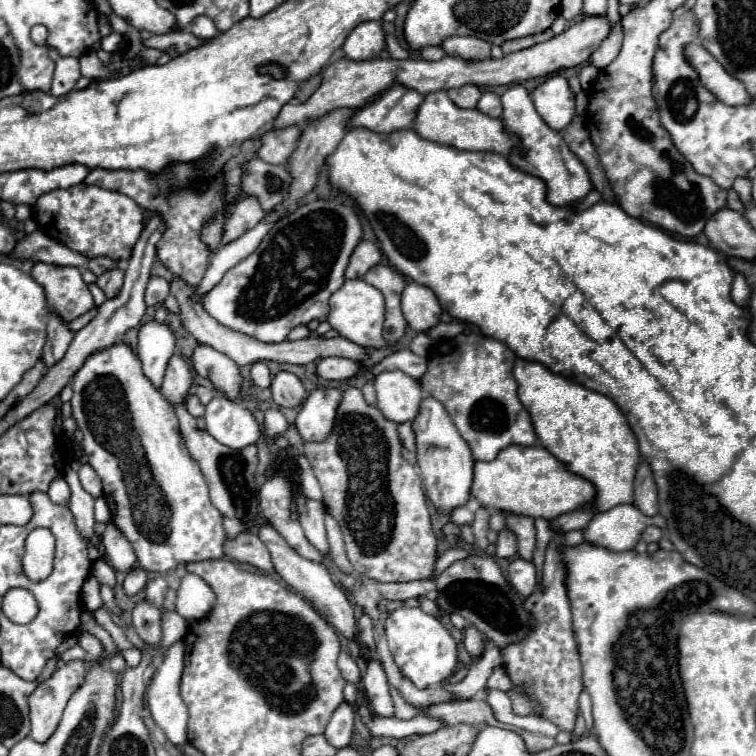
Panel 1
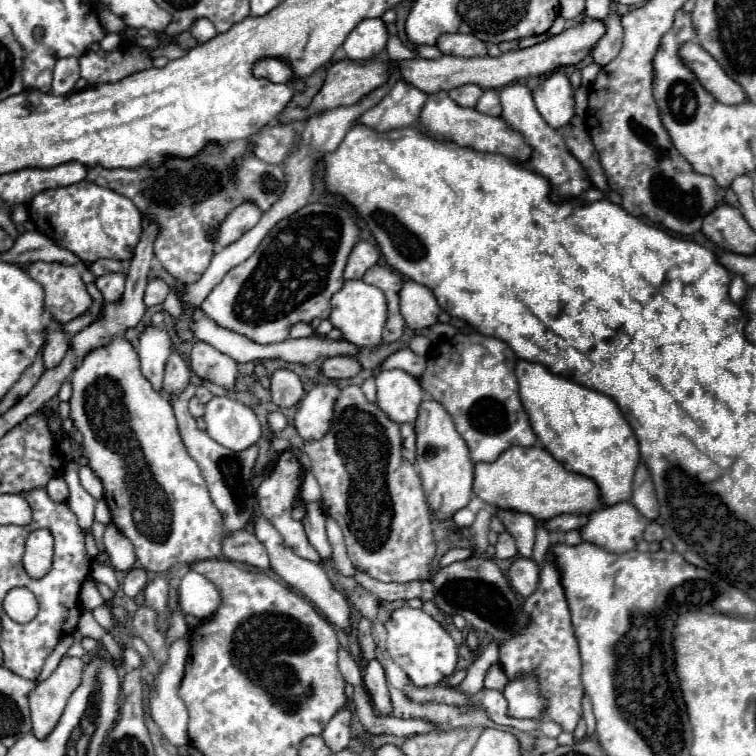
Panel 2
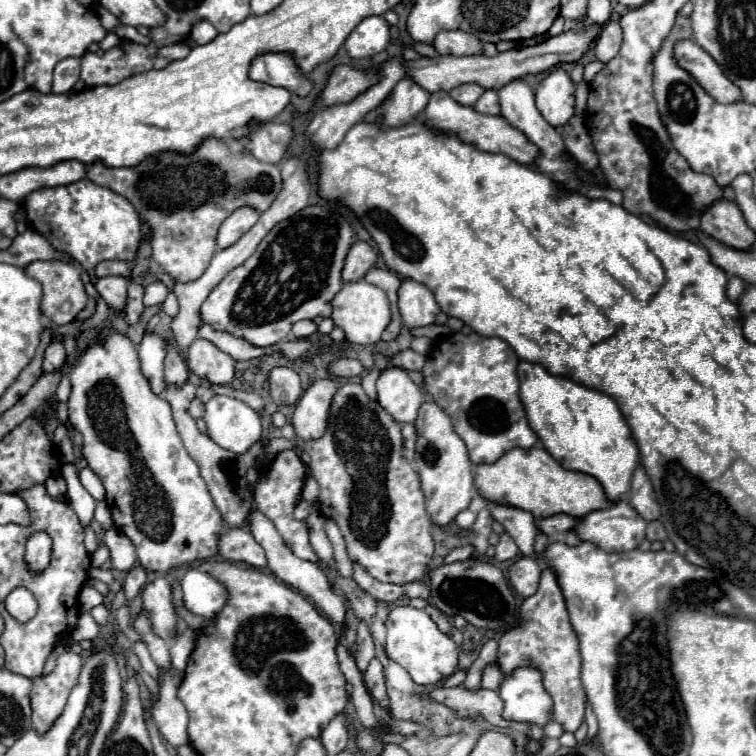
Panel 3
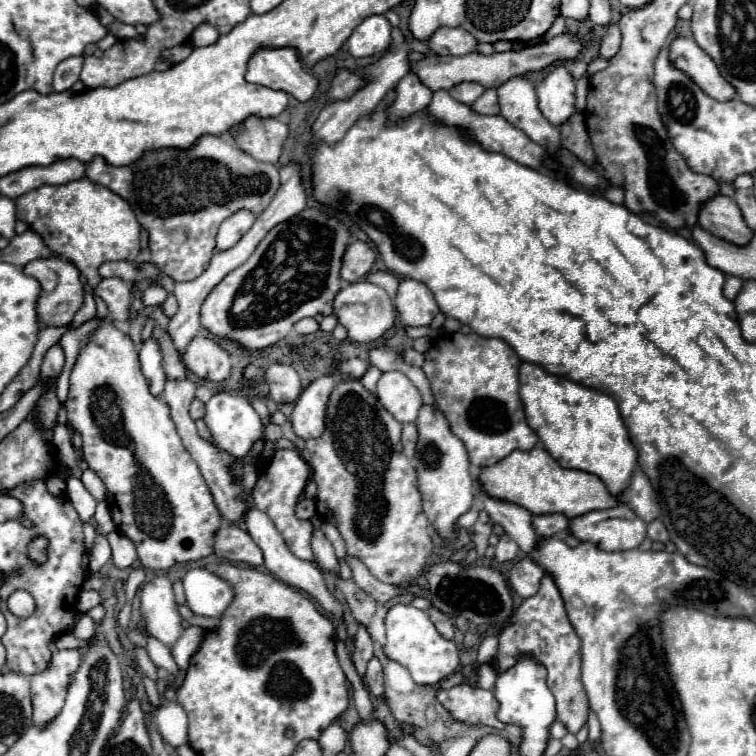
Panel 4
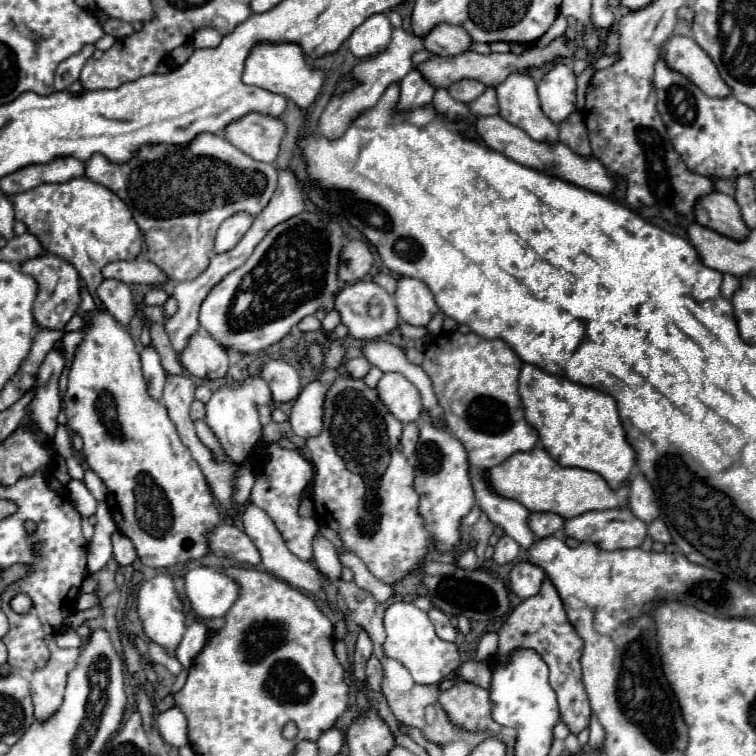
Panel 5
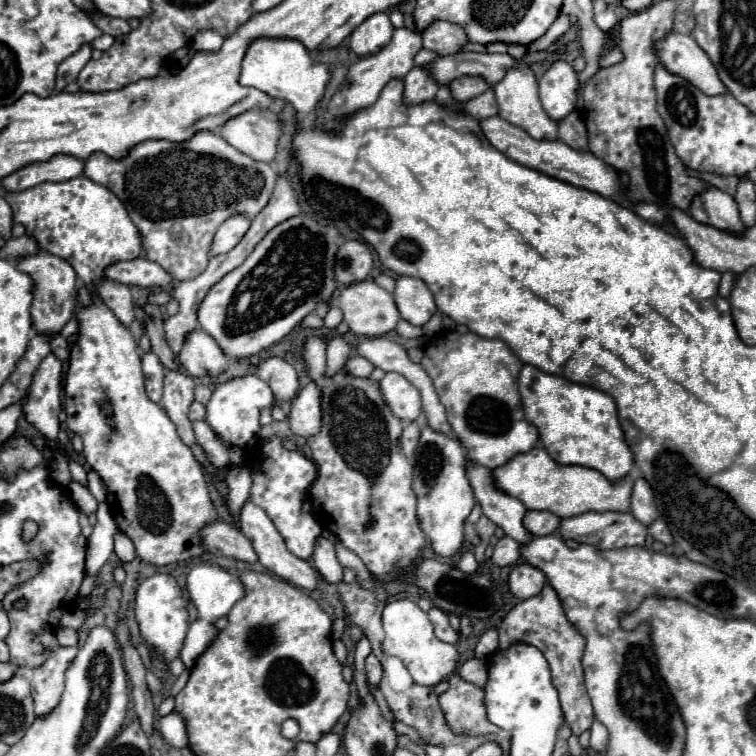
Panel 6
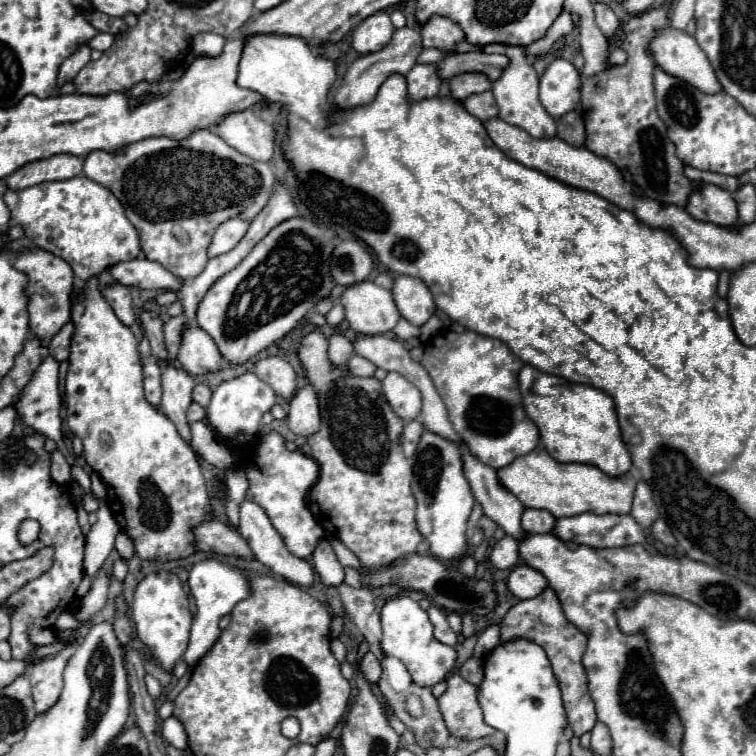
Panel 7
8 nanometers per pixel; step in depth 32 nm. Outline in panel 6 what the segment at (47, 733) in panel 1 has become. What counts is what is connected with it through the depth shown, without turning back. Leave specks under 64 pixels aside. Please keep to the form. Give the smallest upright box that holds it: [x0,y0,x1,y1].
[30,632,78,718]

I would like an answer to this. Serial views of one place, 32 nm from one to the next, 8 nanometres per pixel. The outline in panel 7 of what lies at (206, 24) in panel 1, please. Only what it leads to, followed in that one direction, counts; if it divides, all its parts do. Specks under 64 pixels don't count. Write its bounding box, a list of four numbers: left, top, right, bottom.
[192,32,224,56]

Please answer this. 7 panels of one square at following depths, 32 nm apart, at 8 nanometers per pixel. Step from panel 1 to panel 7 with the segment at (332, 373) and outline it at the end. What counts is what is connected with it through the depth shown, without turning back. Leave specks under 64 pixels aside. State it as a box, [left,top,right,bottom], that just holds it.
[346,356,376,376]

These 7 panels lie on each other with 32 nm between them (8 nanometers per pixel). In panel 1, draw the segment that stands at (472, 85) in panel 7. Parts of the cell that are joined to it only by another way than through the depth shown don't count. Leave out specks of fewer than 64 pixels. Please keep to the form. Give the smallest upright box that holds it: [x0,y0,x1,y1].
[448,84,482,108]

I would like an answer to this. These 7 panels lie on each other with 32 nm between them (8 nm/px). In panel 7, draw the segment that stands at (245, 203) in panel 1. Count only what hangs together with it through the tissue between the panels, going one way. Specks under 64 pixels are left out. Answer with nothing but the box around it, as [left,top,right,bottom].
[208,218,250,258]

